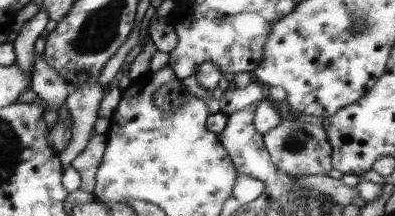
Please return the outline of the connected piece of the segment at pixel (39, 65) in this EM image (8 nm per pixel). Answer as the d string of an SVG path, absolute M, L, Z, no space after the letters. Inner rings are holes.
M45 55L35 57L33 61L33 75L31 91L45 103L47 109L57 111L64 105L71 93L71 86L53 71L53 67L45 61Z

